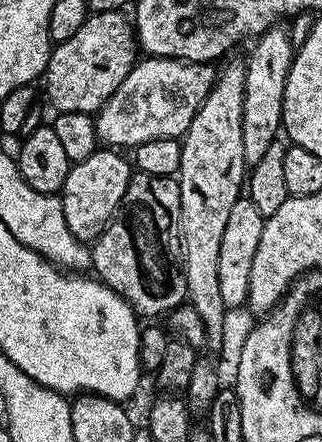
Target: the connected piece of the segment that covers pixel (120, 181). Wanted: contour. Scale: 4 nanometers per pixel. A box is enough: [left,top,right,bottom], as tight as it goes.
[59,149,133,245]

